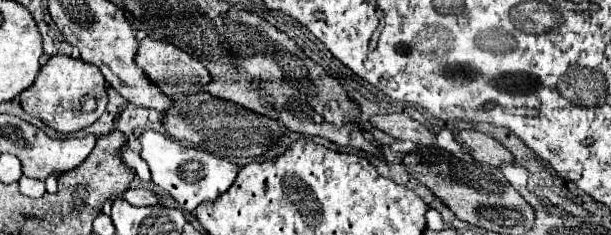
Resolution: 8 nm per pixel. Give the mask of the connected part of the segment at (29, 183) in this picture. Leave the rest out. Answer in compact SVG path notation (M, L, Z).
M22 176L18 184L20 184L20 192L26 194L26 196L32 196L32 198L40 198L40 196L46 192L44 180L40 180L40 178L28 178L28 176Z

